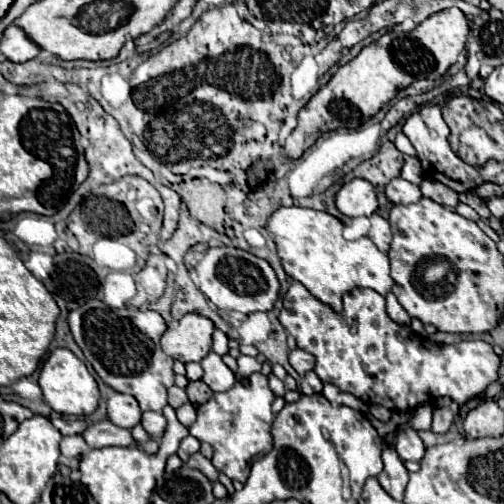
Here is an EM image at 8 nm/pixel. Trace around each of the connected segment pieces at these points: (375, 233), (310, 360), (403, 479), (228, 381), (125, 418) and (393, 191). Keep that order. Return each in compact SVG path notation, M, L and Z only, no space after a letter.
M371 214L369 220L371 220L369 238L373 240L373 244L375 244L381 252L387 252L387 250L389 250L389 244L391 244L391 228L389 228L387 218L383 218L381 214Z
M295 348L295 350L289 354L289 362L291 362L291 366L297 370L297 374L303 376L305 372L313 370L313 366L315 366L315 356L309 354L309 352L305 352L305 350L301 350L301 348Z
M389 446L383 448L383 472L377 476L379 478L379 484L383 486L383 490L395 498L395 500L403 500L403 492L405 492L405 486L407 486L407 478L409 478L409 472L407 468L403 466L401 458L397 456L397 452Z
M209 352L203 360L201 360L201 368L205 370L203 374L203 382L213 390L213 392L225 392L229 390L237 378L235 374L225 366L225 362L221 360L219 354Z
M115 394L113 398L109 398L107 412L109 412L109 420L115 426L121 426L127 430L131 430L141 422L139 402L131 394Z
M393 178L385 186L385 194L393 204L411 204L411 202L419 202L423 198L421 188L403 178Z

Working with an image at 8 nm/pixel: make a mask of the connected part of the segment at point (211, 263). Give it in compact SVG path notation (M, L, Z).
M229 246L209 248L195 270L201 292L219 310L235 310L243 314L251 314L257 310L269 312L279 296L279 280L273 268L263 258L257 258L239 248L229 248Z

